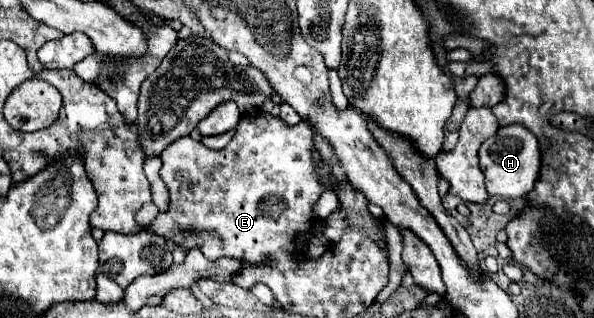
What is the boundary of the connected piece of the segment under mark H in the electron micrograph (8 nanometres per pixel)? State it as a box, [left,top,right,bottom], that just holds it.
[480,125,540,197]

